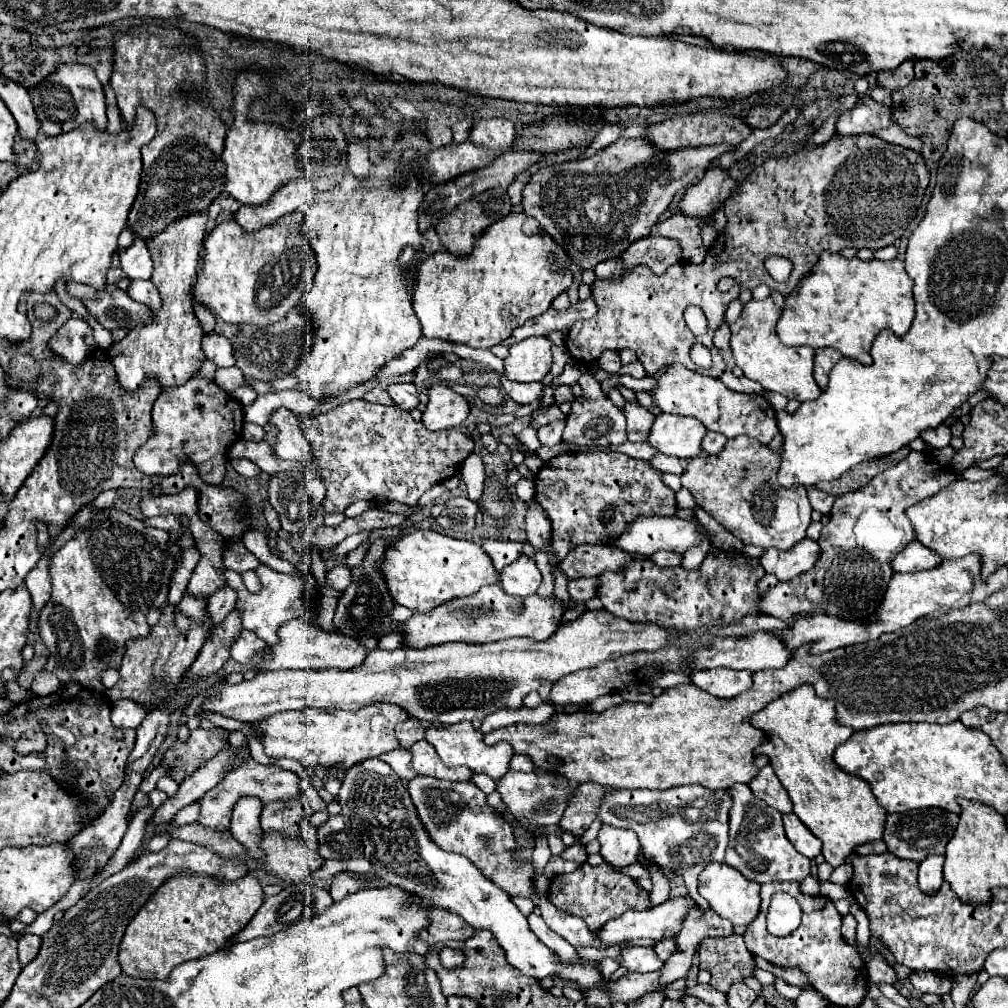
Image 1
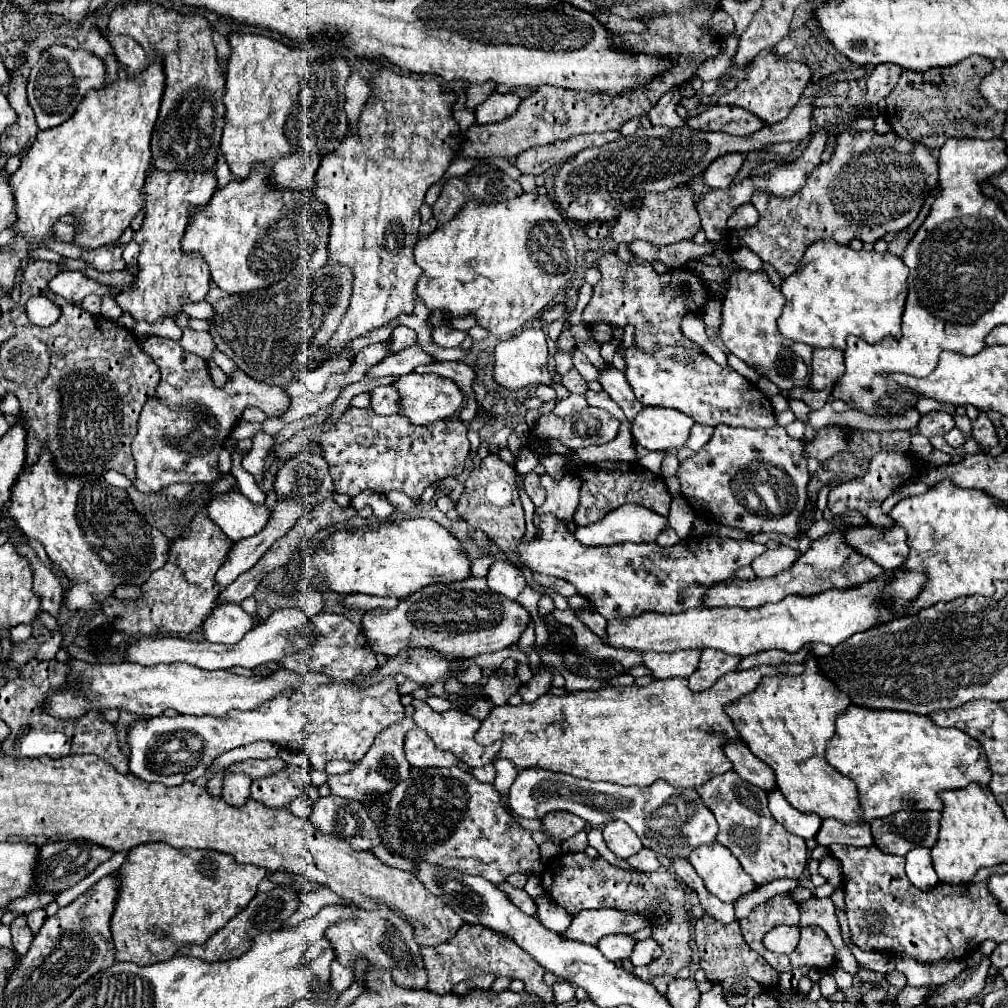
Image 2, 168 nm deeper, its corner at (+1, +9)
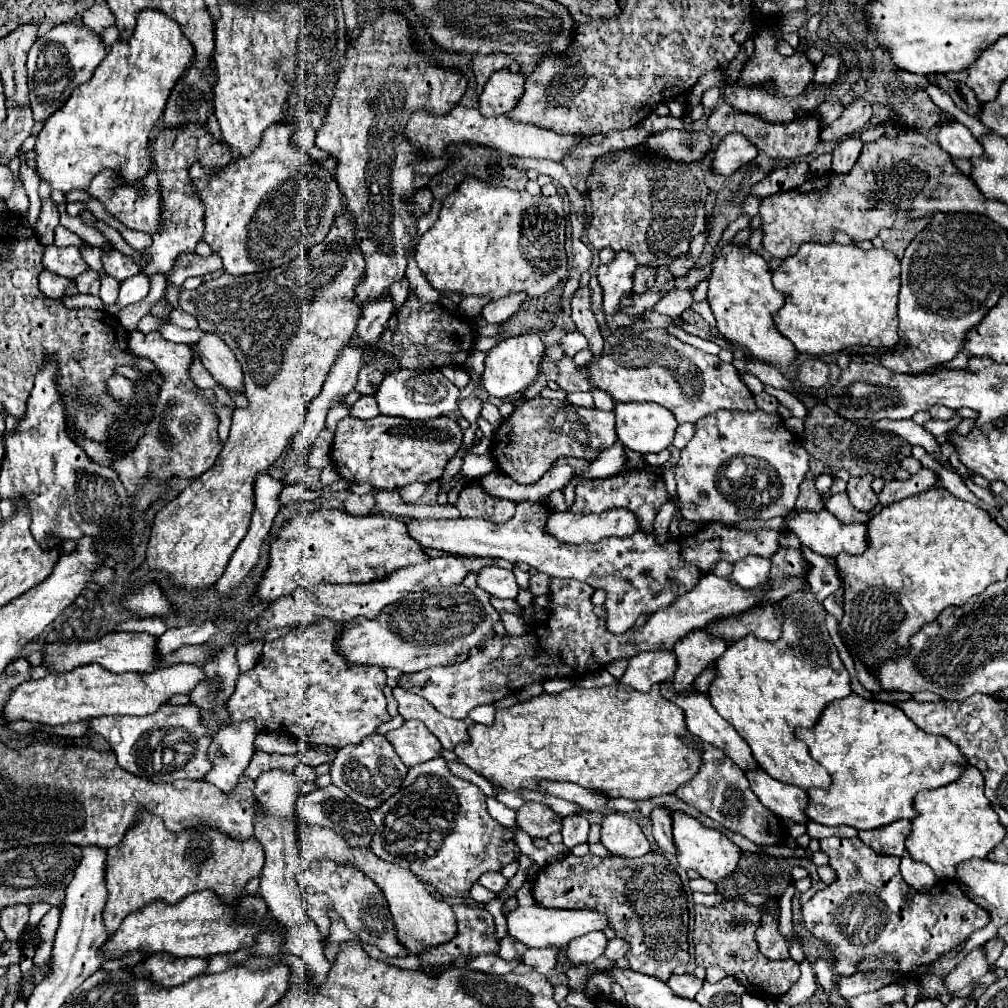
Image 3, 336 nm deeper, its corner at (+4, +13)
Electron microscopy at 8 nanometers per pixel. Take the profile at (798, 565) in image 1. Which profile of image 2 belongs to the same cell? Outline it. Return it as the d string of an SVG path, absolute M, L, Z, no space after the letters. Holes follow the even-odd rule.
M779 546L779 548L767 550L759 558L755 558L751 568L757 578L773 578L773 576L785 572L787 568L791 568L791 564L797 560L797 556L799 556L797 550L787 548L787 546Z

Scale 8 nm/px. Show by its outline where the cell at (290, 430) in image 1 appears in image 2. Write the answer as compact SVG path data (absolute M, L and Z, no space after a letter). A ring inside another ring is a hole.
M151 336L141 342L141 348L161 368L157 394L145 404L139 418L139 432L131 446L137 466L137 480L133 486L143 494L159 492L177 482L215 482L219 476L219 450L225 446L225 440L233 424L241 418L241 412L247 406L255 406L269 418L277 418L289 408L289 398L281 388L261 384L249 378L243 370L235 370L223 388L215 388L209 378L207 362L197 354L183 350L179 342Z

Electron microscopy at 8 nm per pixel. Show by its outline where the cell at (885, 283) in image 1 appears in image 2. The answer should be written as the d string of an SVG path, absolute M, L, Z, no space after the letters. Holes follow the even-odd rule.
M833 240L813 242L805 256L801 270L793 272L791 276L783 278L781 292L785 296L785 308L779 318L779 330L785 338L795 342L803 342L811 348L845 348L845 340L849 334L863 338L865 342L873 344L885 336L899 338L901 336L901 316L907 298L907 274L903 260L885 252L879 254L875 250L851 250L849 246L839 246Z

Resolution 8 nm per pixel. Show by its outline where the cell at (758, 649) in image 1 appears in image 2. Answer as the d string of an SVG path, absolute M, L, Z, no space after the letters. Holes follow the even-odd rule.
M681 650L681 652L643 652L643 666L651 670L655 680L665 678L689 678L697 668L701 650Z

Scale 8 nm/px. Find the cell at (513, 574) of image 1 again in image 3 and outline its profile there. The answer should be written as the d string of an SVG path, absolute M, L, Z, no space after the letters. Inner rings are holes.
M486 566L478 572L478 586L486 592L490 592L496 598L516 598L518 584L510 570L498 568L498 566Z

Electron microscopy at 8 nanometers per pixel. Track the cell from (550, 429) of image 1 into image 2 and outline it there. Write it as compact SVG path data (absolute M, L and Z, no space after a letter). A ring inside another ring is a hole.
M569 394L565 400L561 400L557 406L555 406L555 414L559 416L567 416L567 414L573 414L573 412L579 412L583 408L587 408L587 398L585 394Z

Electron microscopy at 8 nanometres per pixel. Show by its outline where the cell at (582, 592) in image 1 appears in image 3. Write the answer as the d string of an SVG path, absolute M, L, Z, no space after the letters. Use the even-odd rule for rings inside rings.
M534 574L530 578L530 592L532 594L536 594L536 596L546 594L548 588L550 588L550 576L546 576L546 574Z

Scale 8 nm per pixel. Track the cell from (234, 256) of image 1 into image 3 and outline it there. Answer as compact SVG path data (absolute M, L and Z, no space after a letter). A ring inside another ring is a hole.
M274 124L266 128L260 146L242 160L228 164L216 174L206 174L200 164L190 168L190 180L194 194L204 204L204 242L224 262L224 272L232 276L244 276L268 270L272 266L288 264L312 246L322 244L334 224L334 216L342 214L342 194L332 180L332 174L308 160L308 156L290 144L294 126Z

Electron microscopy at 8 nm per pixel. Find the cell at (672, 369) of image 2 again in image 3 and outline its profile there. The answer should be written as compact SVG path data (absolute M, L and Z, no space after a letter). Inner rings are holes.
M664 328L644 332L612 332L604 354L588 366L594 388L608 392L614 402L656 402L674 412L678 424L698 422L718 410L754 412L756 400L738 370L718 356L680 342Z

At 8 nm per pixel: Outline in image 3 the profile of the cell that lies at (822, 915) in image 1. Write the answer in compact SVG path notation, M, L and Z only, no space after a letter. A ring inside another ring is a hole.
M762 906L762 918L756 930L756 942L758 942L760 952L770 960L786 960L790 958L788 954L790 940L796 940L802 944L802 936L796 932L792 934L792 938L784 936L778 928L778 916L770 912L766 906Z

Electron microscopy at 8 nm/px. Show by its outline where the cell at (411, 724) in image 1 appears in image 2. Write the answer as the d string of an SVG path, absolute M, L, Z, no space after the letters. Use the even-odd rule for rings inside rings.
M407 705L405 707L405 718L397 724L391 724L385 732L377 734L377 740L373 742L371 750L367 756L363 756L359 762L355 762L355 768L347 774L339 774L339 776L329 776L329 788L333 794L337 796L345 796L345 798L353 798L359 800L363 804L377 800L381 796L387 796L401 780L409 778L409 762L405 760L405 752L403 752L403 738L405 734L415 726L413 721L413 707Z

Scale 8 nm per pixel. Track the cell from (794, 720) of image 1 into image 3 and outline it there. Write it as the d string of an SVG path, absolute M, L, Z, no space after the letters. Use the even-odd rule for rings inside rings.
M812 592L786 596L780 610L786 616L782 640L770 644L746 636L738 640L738 644L730 644L718 658L718 676L708 688L708 698L748 742L752 756L764 772L802 790L828 790L832 776L810 756L806 744L800 742L794 732L796 728L812 728L832 700L852 694L850 674L828 636L824 622L826 610L816 602Z

